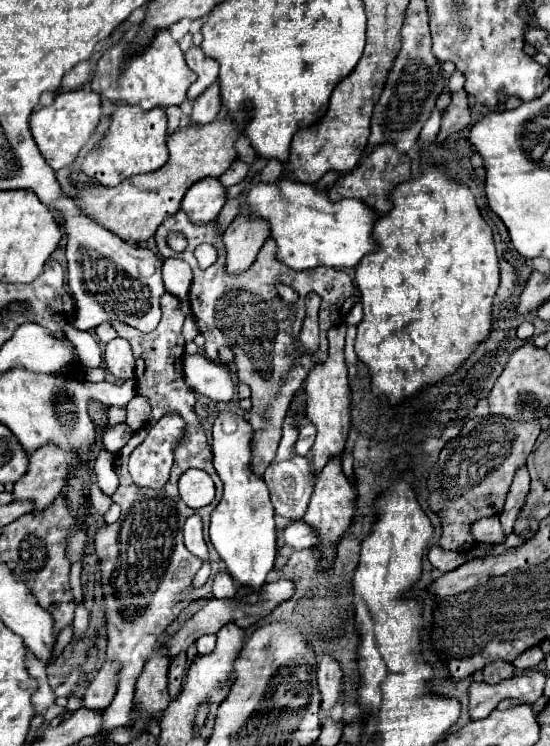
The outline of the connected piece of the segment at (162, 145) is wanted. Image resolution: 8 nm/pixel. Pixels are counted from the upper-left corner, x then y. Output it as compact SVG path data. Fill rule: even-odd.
M118 105L100 141L84 153L82 165L80 165L82 173L86 173L90 179L102 185L118 185L124 179L130 179L132 175L150 173L150 171L160 169L168 161L166 123L168 123L168 117L162 107L142 111L136 107Z

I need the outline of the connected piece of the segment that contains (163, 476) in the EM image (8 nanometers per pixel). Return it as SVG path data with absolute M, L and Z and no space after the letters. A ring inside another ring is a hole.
M166 413L160 421L150 423L146 427L146 439L132 451L128 469L138 487L148 487L148 489L162 489L168 483L168 475L172 469L172 459L174 459L174 449L184 437L184 419L178 413ZM166 459L166 461L160 461Z

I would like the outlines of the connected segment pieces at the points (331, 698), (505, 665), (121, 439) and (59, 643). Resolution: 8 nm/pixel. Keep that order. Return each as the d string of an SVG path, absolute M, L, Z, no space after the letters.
M324 657L324 661L318 665L318 689L322 695L320 709L326 711L326 717L328 711L332 711L332 707L340 699L340 679L342 679L340 665L336 665L332 657Z
M496 659L494 663L490 663L490 665L486 665L482 669L482 679L486 683L496 683L496 681L502 681L506 677L512 677L514 673L516 673L516 669L514 669L512 663L502 661L502 659Z
M116 425L116 427L104 427L104 447L110 451L110 453L116 453L120 451L126 441L132 437L132 429L128 425Z
M72 626L64 628L62 632L59 633L53 650L54 659L56 659L56 657L59 657L61 655L66 645L68 645L72 641L72 639L73 639Z

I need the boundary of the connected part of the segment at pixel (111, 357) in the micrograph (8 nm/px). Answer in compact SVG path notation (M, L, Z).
M116 337L110 343L106 343L104 361L106 361L106 369L116 379L128 379L134 375L134 355L130 343L122 337Z

